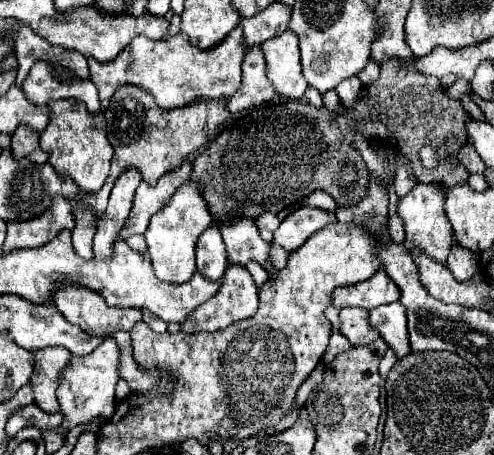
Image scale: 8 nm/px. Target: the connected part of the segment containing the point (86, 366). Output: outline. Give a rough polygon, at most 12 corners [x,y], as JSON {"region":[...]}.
{"region":[[118,346],[72,356],[58,386],[60,432],[112,418]]}

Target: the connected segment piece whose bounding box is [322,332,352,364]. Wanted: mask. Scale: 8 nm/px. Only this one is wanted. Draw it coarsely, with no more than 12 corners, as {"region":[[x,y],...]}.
{"region":[[344,334],[330,336],[322,360],[330,364],[340,352],[352,348]]}

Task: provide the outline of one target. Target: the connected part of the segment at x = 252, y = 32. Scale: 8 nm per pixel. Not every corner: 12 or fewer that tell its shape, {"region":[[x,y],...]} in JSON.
{"region":[[274,2],[242,18],[244,46],[260,46],[288,26],[290,6]]}

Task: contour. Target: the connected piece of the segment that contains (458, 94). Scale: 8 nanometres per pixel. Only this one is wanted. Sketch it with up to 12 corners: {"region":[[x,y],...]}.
{"region":[[456,80],[446,90],[448,98],[472,96],[470,82]]}

